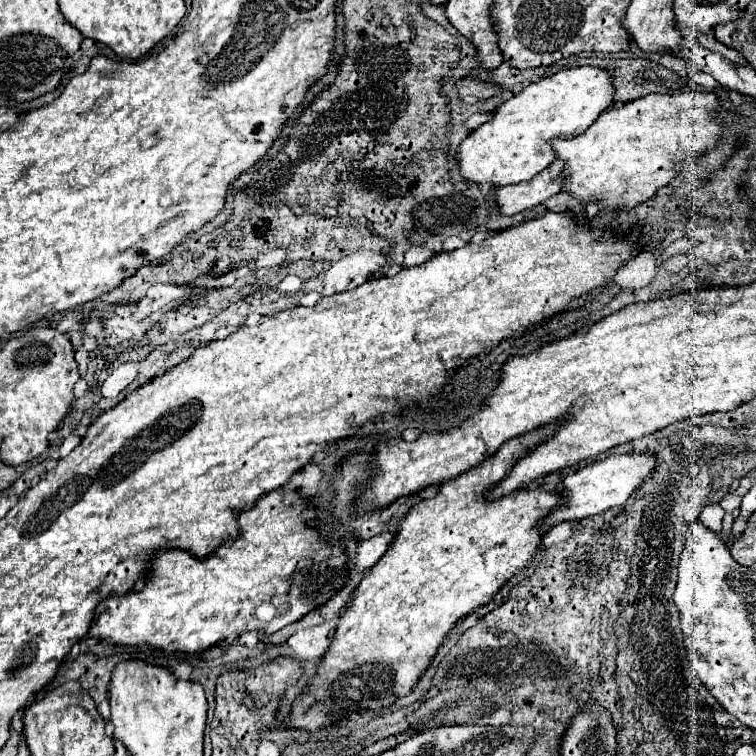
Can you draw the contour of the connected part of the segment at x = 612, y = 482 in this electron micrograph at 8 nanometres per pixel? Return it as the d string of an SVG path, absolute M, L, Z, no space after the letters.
M612 453L602 461L590 463L578 471L568 473L556 487L556 493L560 495L558 505L540 521L540 525L548 529L562 521L582 521L586 517L604 513L606 509L626 503L630 493L650 475L654 461L656 459L652 455L614 455Z

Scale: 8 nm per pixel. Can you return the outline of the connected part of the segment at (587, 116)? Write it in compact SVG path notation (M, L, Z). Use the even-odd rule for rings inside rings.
M598 67L562 69L552 77L544 77L536 83L530 83L518 95L502 103L490 121L480 125L460 143L456 155L460 175L470 183L490 183L494 187L518 185L522 181L530 181L534 175L538 175L554 161L552 139L570 139L584 133L584 129L588 129L588 125L594 119L598 119L602 111L612 107L612 95L614 95L614 87L610 85L610 75Z

